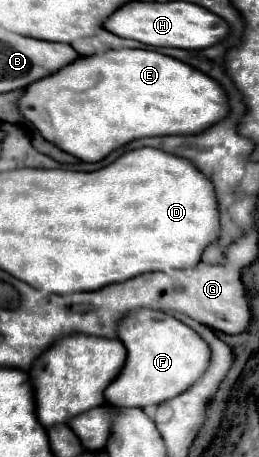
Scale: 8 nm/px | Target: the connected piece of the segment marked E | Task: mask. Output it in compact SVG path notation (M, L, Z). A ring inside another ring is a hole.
M110 49L96 55L78 57L58 73L30 83L18 99L18 111L48 143L82 161L100 161L110 151L140 137L198 133L198 129L206 129L210 121L226 117L230 107L224 89L214 79L208 79L202 71L178 59L150 49Z

